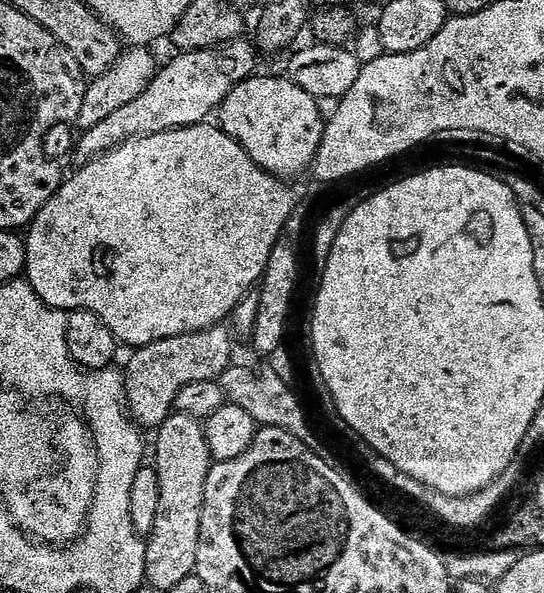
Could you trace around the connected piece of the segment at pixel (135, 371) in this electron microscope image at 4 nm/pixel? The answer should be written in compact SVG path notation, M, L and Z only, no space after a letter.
M227 325L212 326L197 333L168 337L150 345L137 347L124 366L126 399L133 419L148 430L159 429L172 413L181 390L202 381L217 381L233 363L232 336Z

